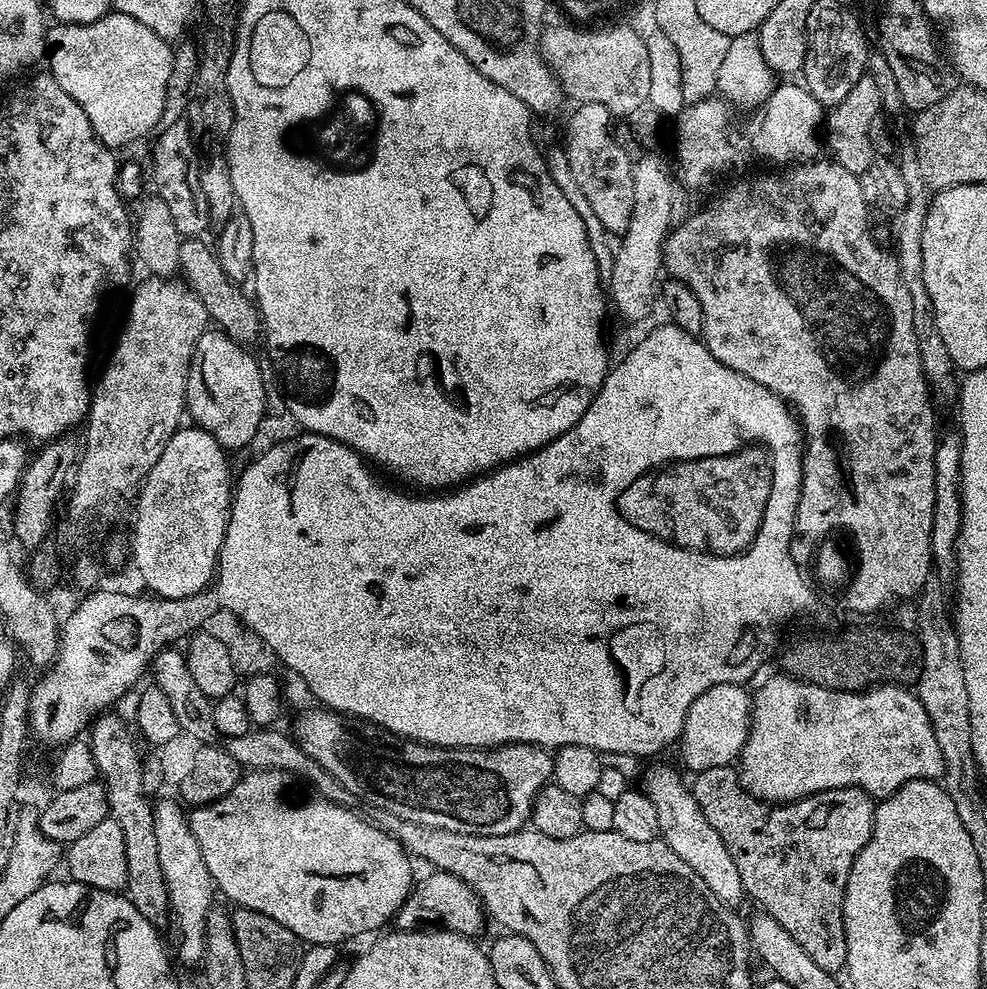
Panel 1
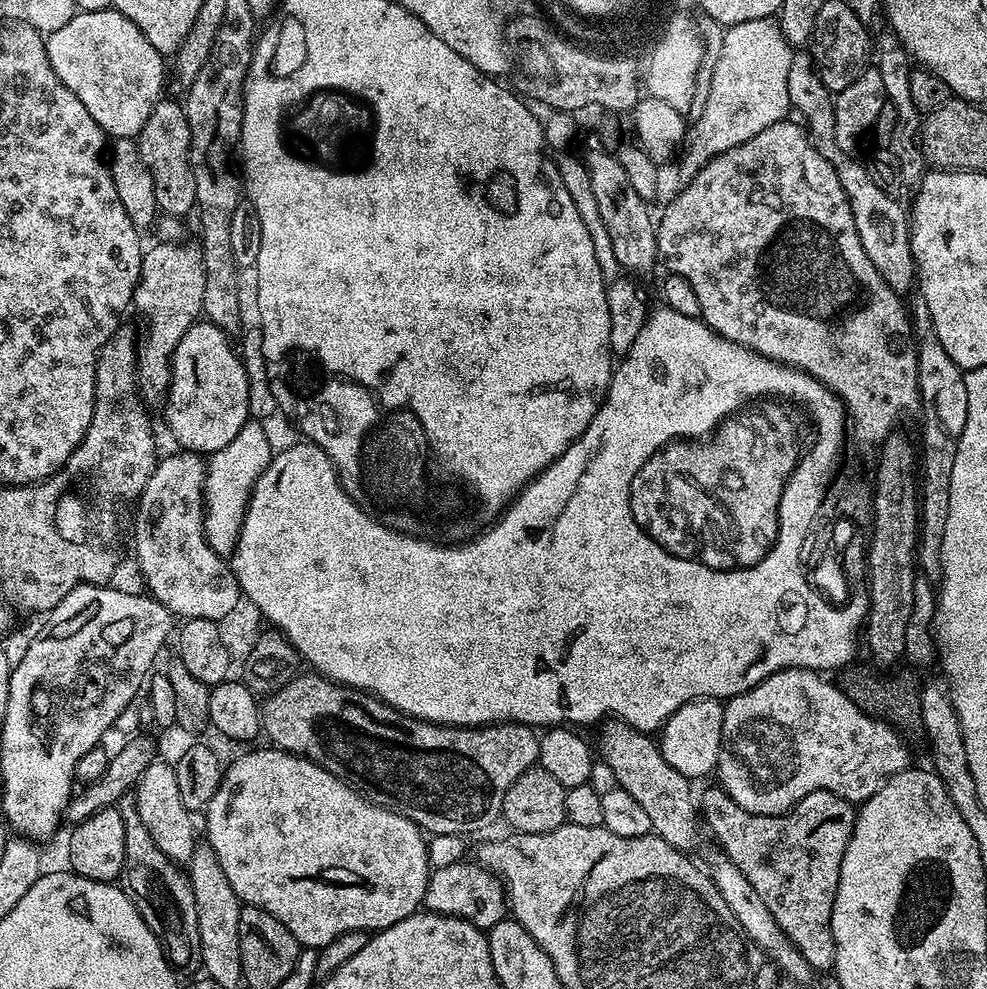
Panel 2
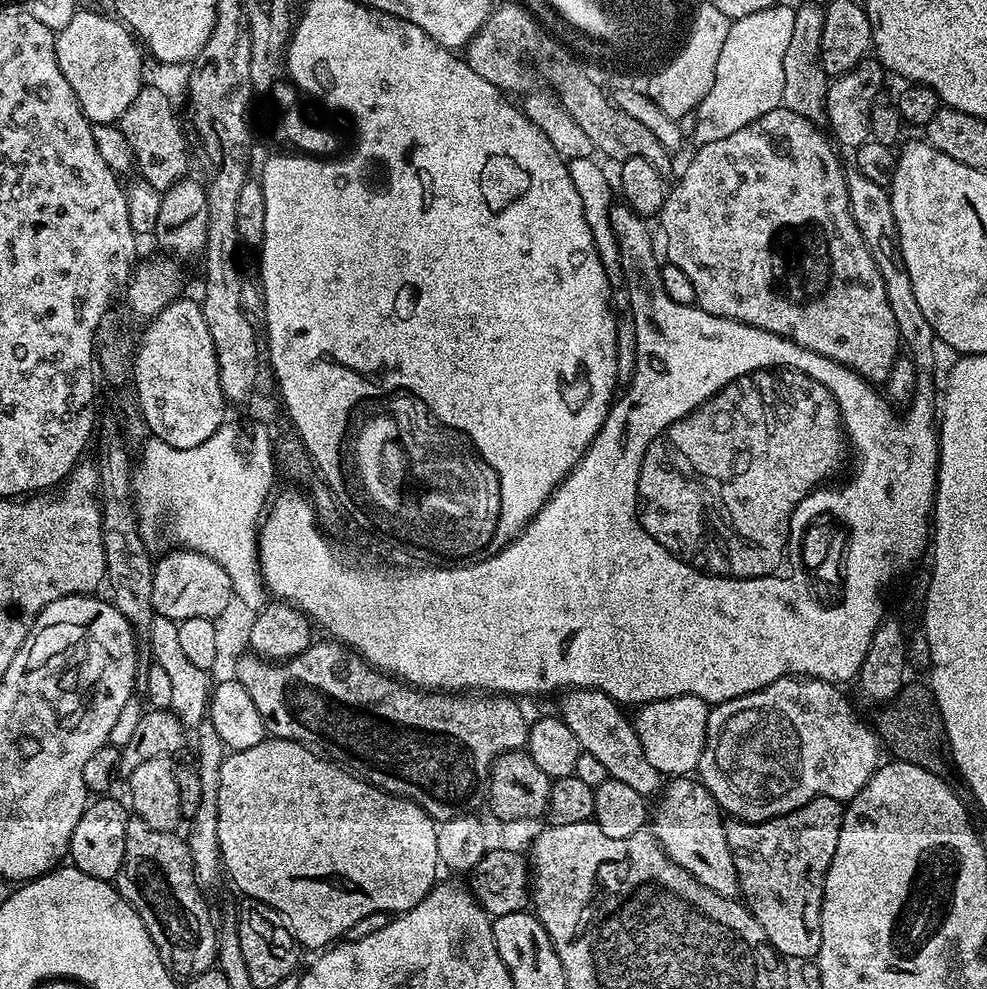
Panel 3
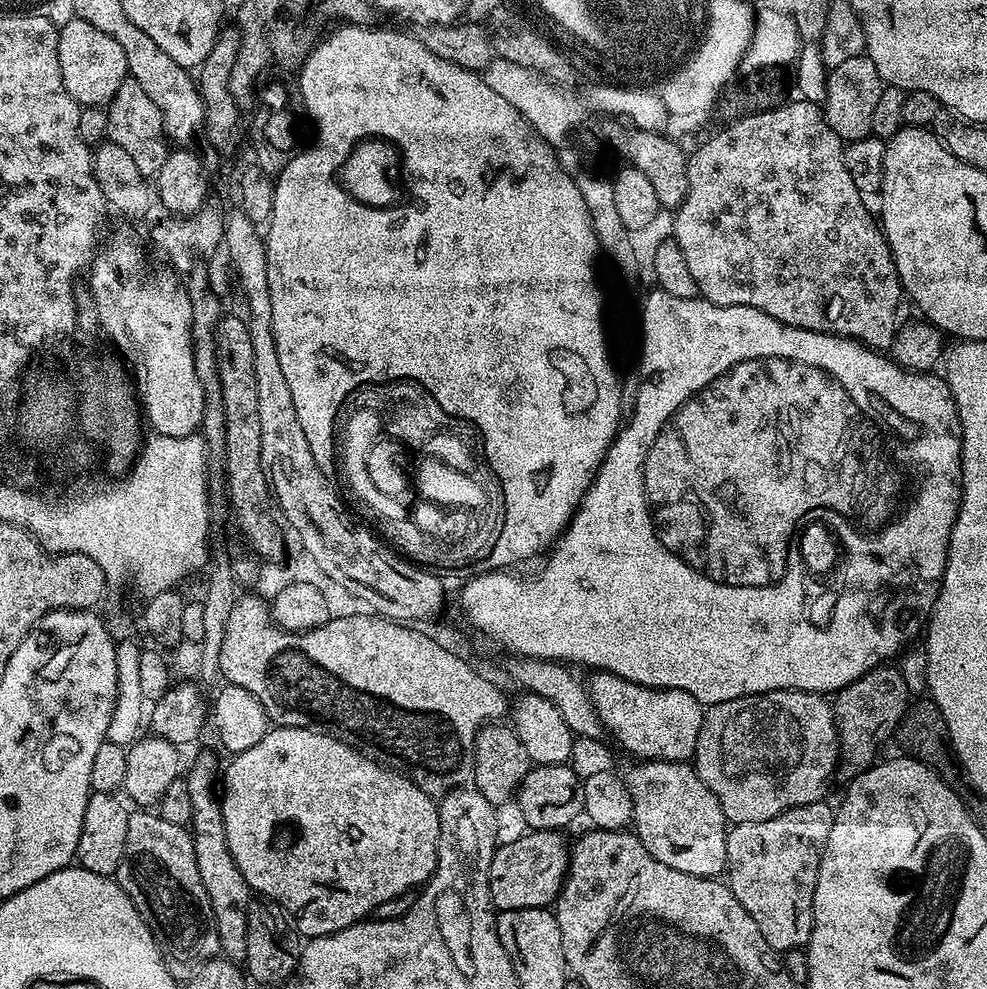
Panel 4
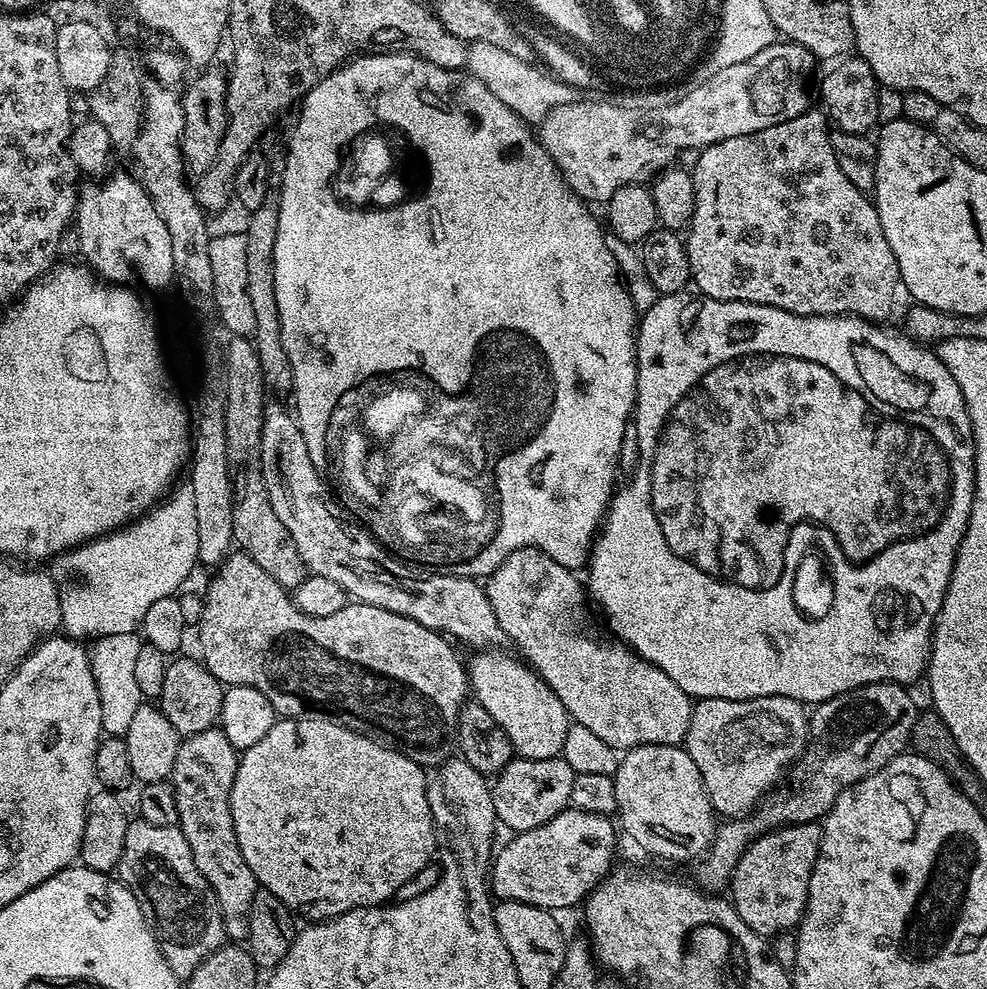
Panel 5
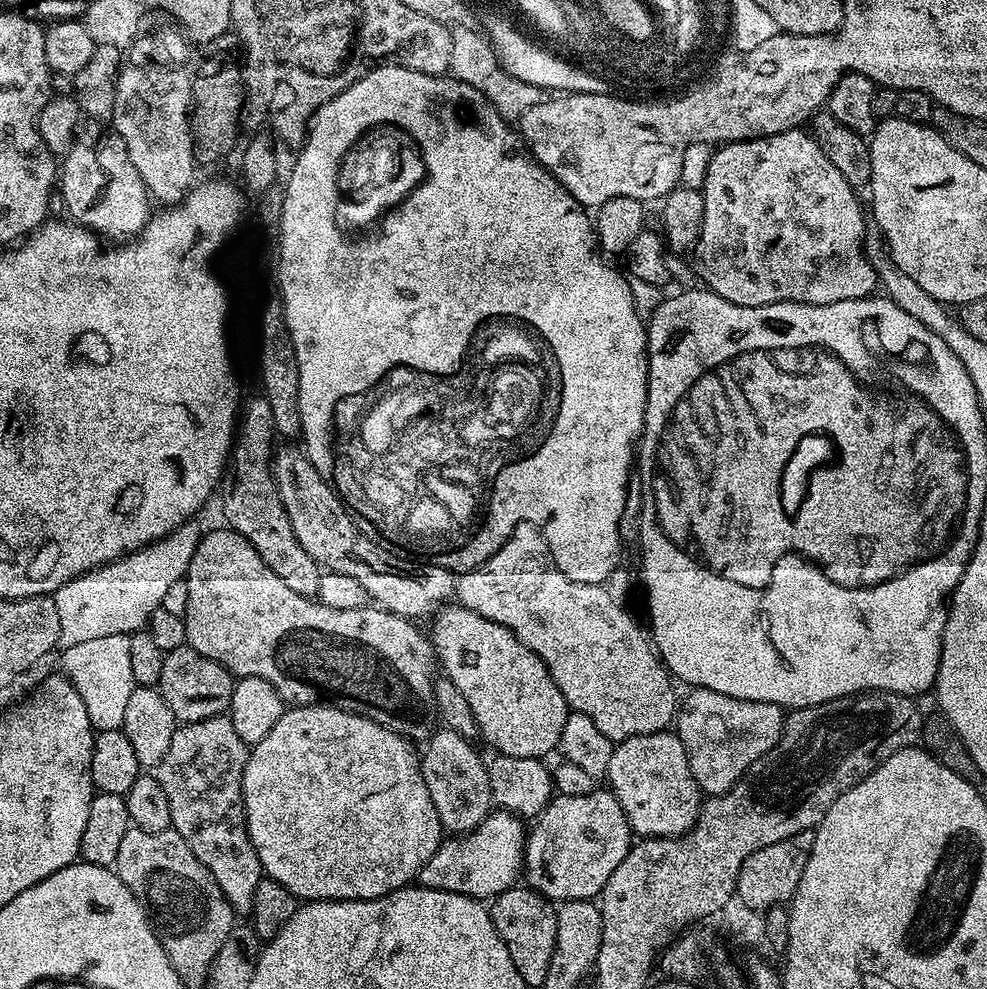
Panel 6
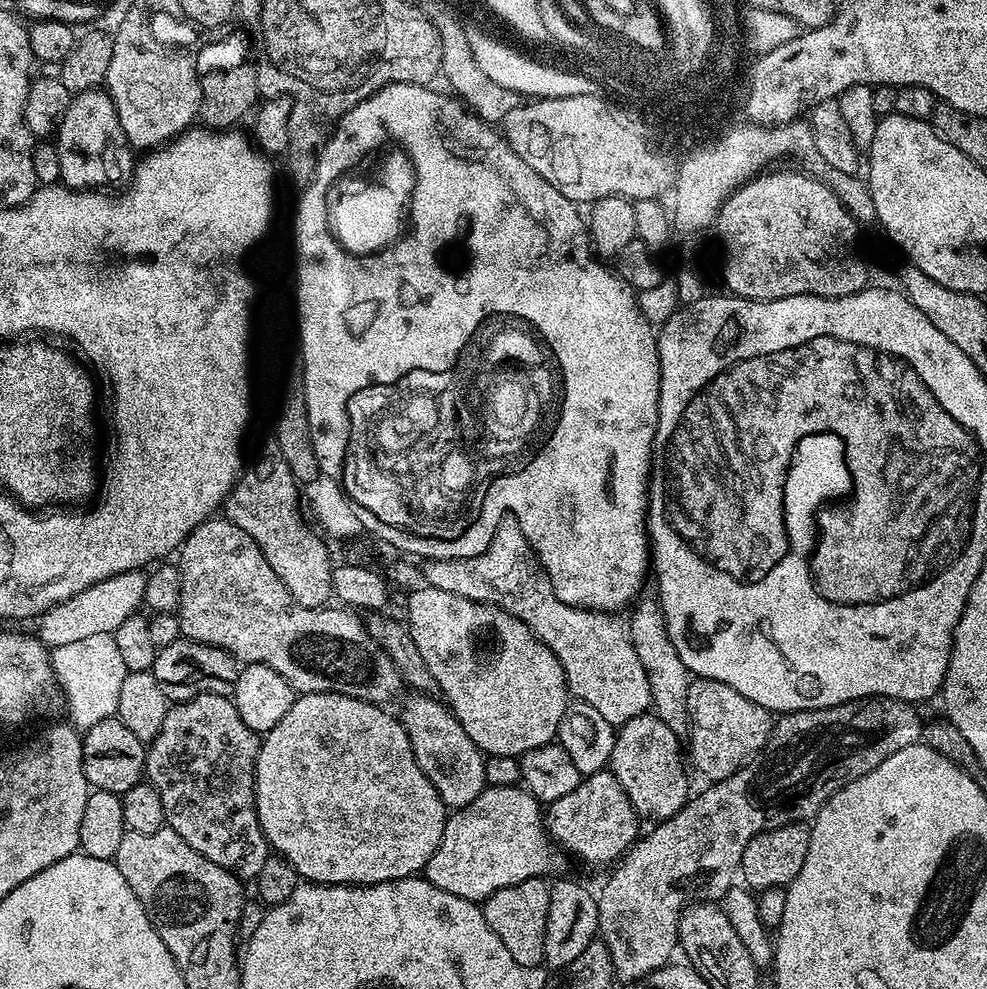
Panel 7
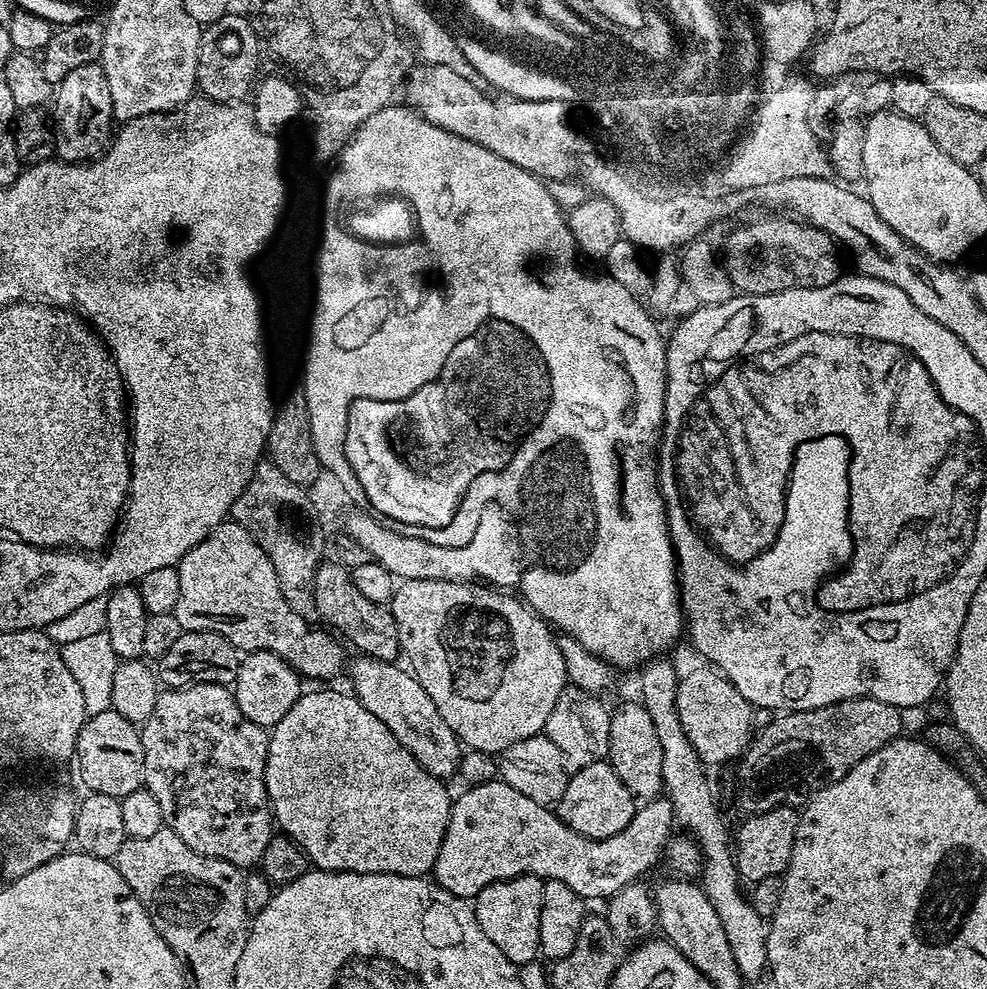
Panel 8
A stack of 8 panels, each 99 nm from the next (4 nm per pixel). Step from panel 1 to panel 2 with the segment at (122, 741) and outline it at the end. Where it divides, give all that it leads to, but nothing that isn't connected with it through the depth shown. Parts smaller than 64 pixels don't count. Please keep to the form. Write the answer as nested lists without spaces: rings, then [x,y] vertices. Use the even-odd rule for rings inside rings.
[[[124,795],[118,807],[126,826],[126,854],[124,871],[118,881],[119,887],[123,888],[130,902],[134,902],[138,914],[142,914],[142,922],[150,926],[150,930],[164,947],[164,954],[173,969],[197,967],[200,964],[198,910],[194,906],[194,894],[187,875],[181,869],[180,872],[176,869],[179,868],[177,861],[171,860],[166,854],[162,854],[162,850],[158,850],[158,846],[154,846],[154,838],[150,838],[138,814],[135,795]]]

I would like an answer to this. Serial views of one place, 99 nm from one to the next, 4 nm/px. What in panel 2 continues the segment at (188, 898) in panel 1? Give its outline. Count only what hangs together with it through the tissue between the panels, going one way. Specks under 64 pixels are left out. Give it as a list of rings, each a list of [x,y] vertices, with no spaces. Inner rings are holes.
[[[156,758],[150,766],[140,775],[134,789],[138,814],[150,834],[154,838],[154,846],[162,850],[171,860],[187,862],[192,857],[192,851],[196,849],[198,837],[192,829],[193,813],[182,806],[182,798],[178,794],[178,778],[176,769],[166,761]]]

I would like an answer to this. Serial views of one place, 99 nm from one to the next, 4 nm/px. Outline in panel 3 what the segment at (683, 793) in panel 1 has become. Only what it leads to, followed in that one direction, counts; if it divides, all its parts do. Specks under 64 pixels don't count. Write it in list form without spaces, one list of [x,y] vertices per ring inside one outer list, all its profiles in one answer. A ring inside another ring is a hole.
[[[574,688],[565,691],[560,698],[558,715],[566,722],[566,726],[570,726],[574,738],[578,738],[581,752],[594,754],[594,758],[606,766],[611,779],[631,786],[645,798],[655,797],[661,791],[660,772],[654,770],[654,765],[646,758],[646,750],[642,750],[636,725],[629,717],[628,720],[624,717],[625,709],[621,705],[610,699],[605,692],[593,688]]]

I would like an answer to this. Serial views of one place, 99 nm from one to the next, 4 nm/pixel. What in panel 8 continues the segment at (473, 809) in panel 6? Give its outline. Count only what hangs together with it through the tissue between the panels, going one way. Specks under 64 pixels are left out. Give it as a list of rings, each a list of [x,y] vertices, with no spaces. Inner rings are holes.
[[[363,654],[355,658],[357,660],[353,664],[351,661],[350,672],[352,668],[351,691],[356,699],[370,710],[370,714],[374,714],[374,718],[382,718],[382,722],[386,722],[390,734],[410,750],[413,758],[427,772],[441,778],[455,777],[460,770],[462,755],[460,739],[450,726],[446,726],[442,714],[438,714],[438,706],[430,702],[430,694],[422,690],[415,675],[407,667],[399,668],[399,663],[390,660],[373,660]]]

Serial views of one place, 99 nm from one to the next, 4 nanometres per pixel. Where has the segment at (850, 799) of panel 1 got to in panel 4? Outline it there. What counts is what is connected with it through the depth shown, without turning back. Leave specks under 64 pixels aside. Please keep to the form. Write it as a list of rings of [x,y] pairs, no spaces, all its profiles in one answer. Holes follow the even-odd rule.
[[[817,802],[791,808],[762,822],[742,822],[729,827],[726,842],[727,886],[734,898],[742,902],[742,910],[746,910],[746,914],[750,914],[754,922],[758,922],[762,938],[766,938],[772,951],[777,954],[804,948],[808,943],[814,926],[814,886],[818,882],[818,866],[830,838],[833,815],[833,805]]]

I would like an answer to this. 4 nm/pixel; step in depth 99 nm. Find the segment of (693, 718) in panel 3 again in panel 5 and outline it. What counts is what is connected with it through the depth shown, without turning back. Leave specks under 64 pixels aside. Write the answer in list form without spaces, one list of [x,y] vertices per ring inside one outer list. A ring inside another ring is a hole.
[[[519,548],[513,552],[509,552],[508,557],[502,562],[502,566],[498,566],[498,570],[494,570],[492,575],[487,577],[486,591],[488,601],[494,610],[494,618],[498,618],[498,626],[502,626],[505,637],[509,641],[513,640],[518,647],[524,651],[523,657],[527,663],[538,673],[546,682],[546,686],[550,686],[550,690],[554,690],[554,694],[558,694],[558,698],[562,702],[562,706],[568,711],[569,717],[575,723],[586,726],[586,730],[592,731],[597,738],[602,738],[602,742],[607,742],[610,746],[614,746],[618,750],[627,750],[629,748],[637,748],[638,746],[646,746],[647,744],[678,744],[683,745],[686,734],[690,730],[690,718],[694,707],[693,697],[686,695],[682,690],[682,686],[678,686],[678,682],[674,682],[674,678],[670,678],[670,674],[666,674],[662,670],[658,670],[658,666],[654,666],[650,662],[646,662],[637,652],[633,652],[626,644],[619,642],[611,642],[607,644],[604,640],[599,640],[596,636],[588,633],[588,624],[584,621],[584,596],[586,600],[586,588],[575,571],[566,566],[562,566],[558,562],[554,562],[554,558],[550,558],[545,552],[540,552],[537,548]]]

